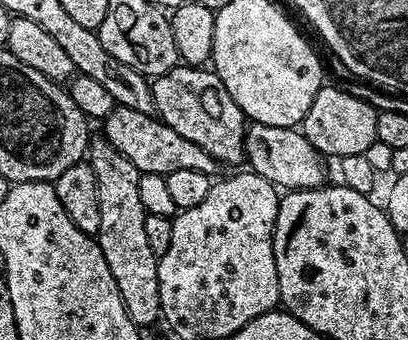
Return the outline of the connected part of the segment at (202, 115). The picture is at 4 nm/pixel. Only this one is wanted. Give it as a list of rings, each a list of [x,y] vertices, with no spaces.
[[[179,62],[169,72],[152,77],[151,83],[156,115],[163,123],[186,140],[207,150],[218,165],[237,164],[245,160],[247,117],[231,94],[227,94],[216,72],[205,66]]]

